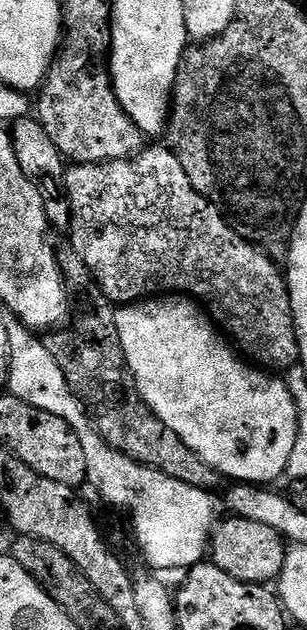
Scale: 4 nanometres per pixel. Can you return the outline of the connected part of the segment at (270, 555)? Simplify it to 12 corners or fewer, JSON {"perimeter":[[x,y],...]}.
{"perimeter":[[262,522],[215,525],[210,560],[238,582],[268,586],[286,541]]}

